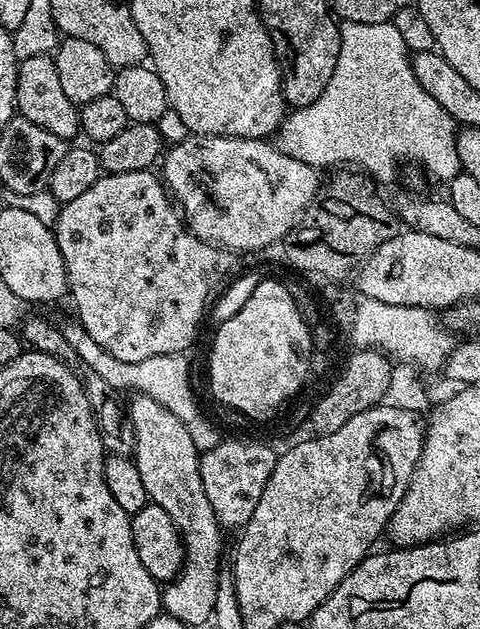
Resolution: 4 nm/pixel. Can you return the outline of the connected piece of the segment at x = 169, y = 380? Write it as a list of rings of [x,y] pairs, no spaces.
[[[81,324],[73,325],[65,327],[64,333],[68,344],[72,344],[77,361],[79,363],[82,361],[86,370],[96,372],[96,376],[100,376],[100,380],[107,382],[110,389],[115,392],[132,390],[131,392],[135,395],[151,397],[152,400],[156,400],[157,404],[168,408],[173,416],[178,416],[187,426],[198,451],[208,451],[219,442],[220,434],[217,428],[202,415],[202,410],[198,407],[197,400],[194,399],[194,390],[190,387],[190,362],[186,359],[185,353],[161,354],[139,362],[116,360],[116,356],[104,352],[104,348],[100,348],[100,344],[96,344],[96,340],[88,336],[88,332]]]

